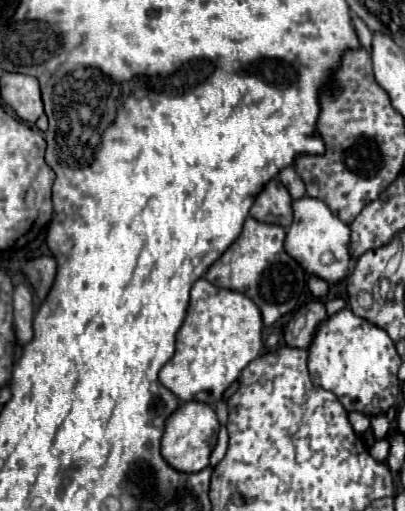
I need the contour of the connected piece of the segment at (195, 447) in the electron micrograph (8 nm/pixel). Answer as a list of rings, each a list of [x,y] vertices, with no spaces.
[[[183,402],[181,408],[167,420],[165,434],[161,440],[163,458],[179,472],[199,472],[209,466],[209,456],[215,446],[215,436],[219,430],[217,412],[203,402]]]

